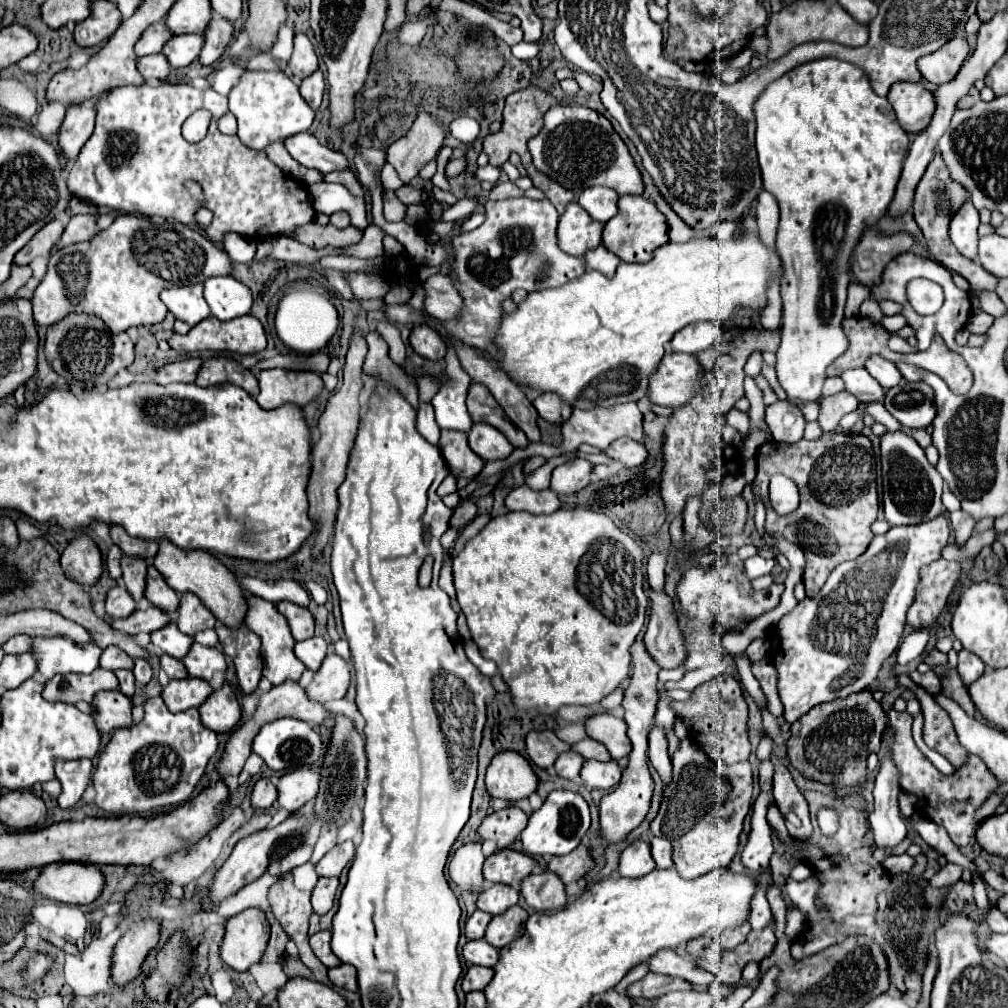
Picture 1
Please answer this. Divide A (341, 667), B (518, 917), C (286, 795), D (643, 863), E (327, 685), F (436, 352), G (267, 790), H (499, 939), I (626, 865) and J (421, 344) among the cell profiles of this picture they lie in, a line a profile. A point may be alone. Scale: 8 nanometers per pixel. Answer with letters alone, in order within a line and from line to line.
A E
B H
C
D I
F J
G

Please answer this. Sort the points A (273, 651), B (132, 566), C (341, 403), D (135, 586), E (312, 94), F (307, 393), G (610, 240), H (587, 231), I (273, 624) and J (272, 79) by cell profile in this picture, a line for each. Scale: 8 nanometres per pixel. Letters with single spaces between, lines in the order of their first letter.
A I
B D
C
E
F
G
H
J

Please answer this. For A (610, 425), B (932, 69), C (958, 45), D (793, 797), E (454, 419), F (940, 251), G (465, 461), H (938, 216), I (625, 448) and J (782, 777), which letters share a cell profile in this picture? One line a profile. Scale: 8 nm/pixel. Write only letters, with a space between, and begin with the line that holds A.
A
B C
D J
E
F H
G
I

